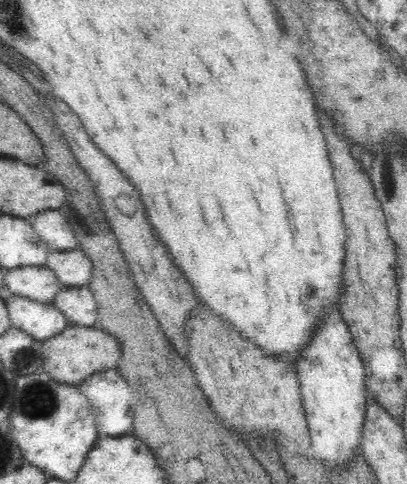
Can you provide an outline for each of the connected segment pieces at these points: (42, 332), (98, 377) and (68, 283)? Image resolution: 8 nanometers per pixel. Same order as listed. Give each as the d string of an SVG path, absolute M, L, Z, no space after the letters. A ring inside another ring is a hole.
M10 296L5 301L11 326L43 341L64 330L70 322L51 303L42 303L22 296Z
M115 368L91 374L78 387L91 404L98 436L119 437L131 432L134 418L134 404L137 403L137 397L133 389L130 388L129 381Z
M80 248L48 252L45 266L54 271L63 288L80 287L90 282L92 261Z

